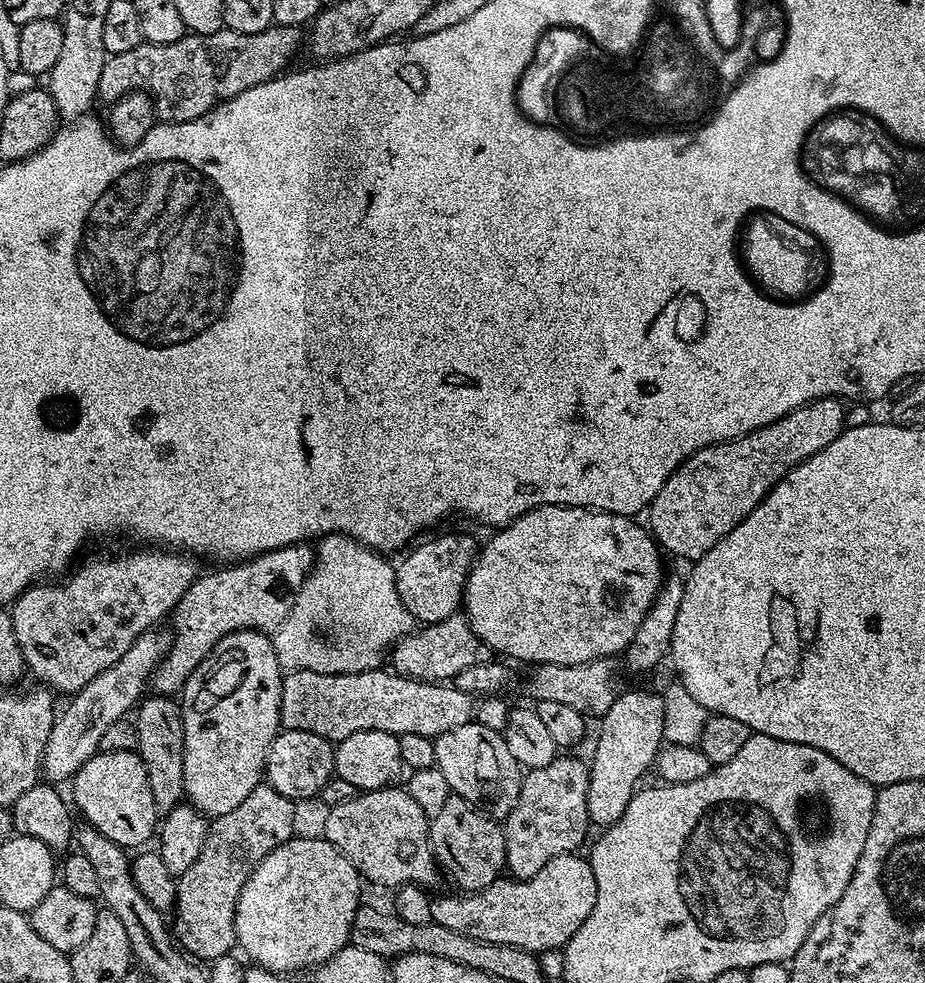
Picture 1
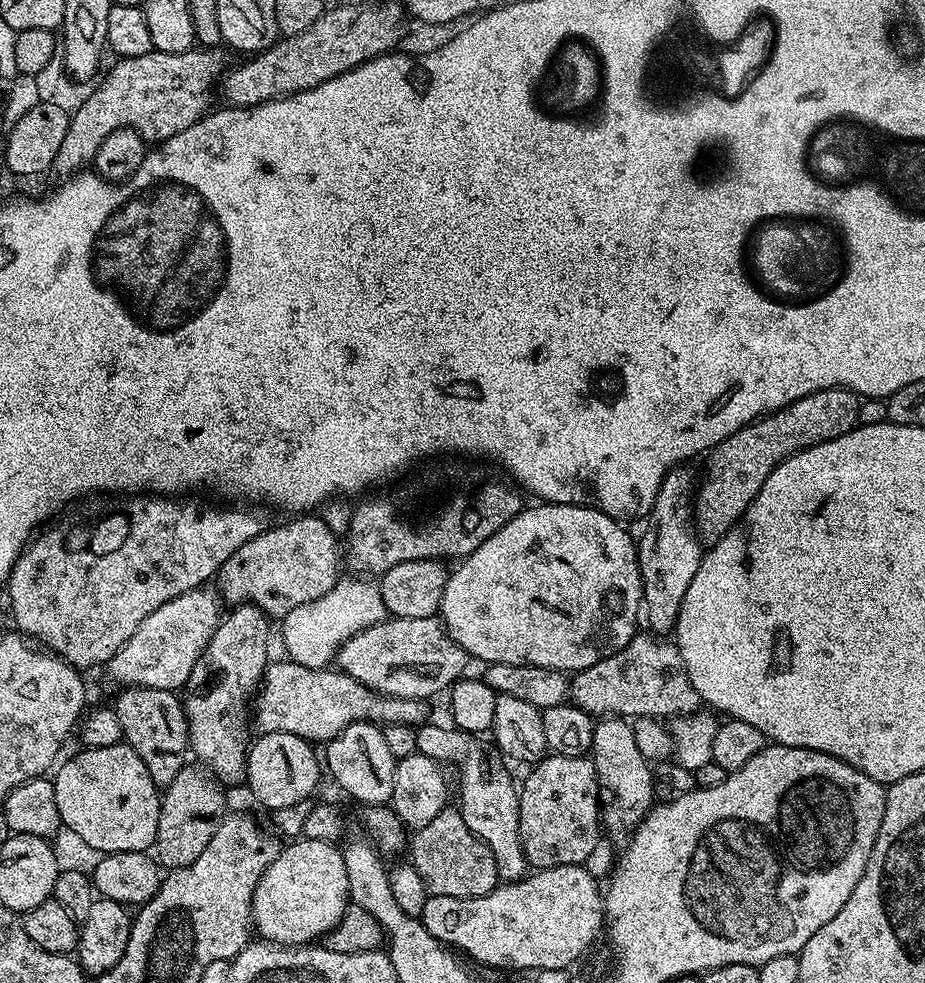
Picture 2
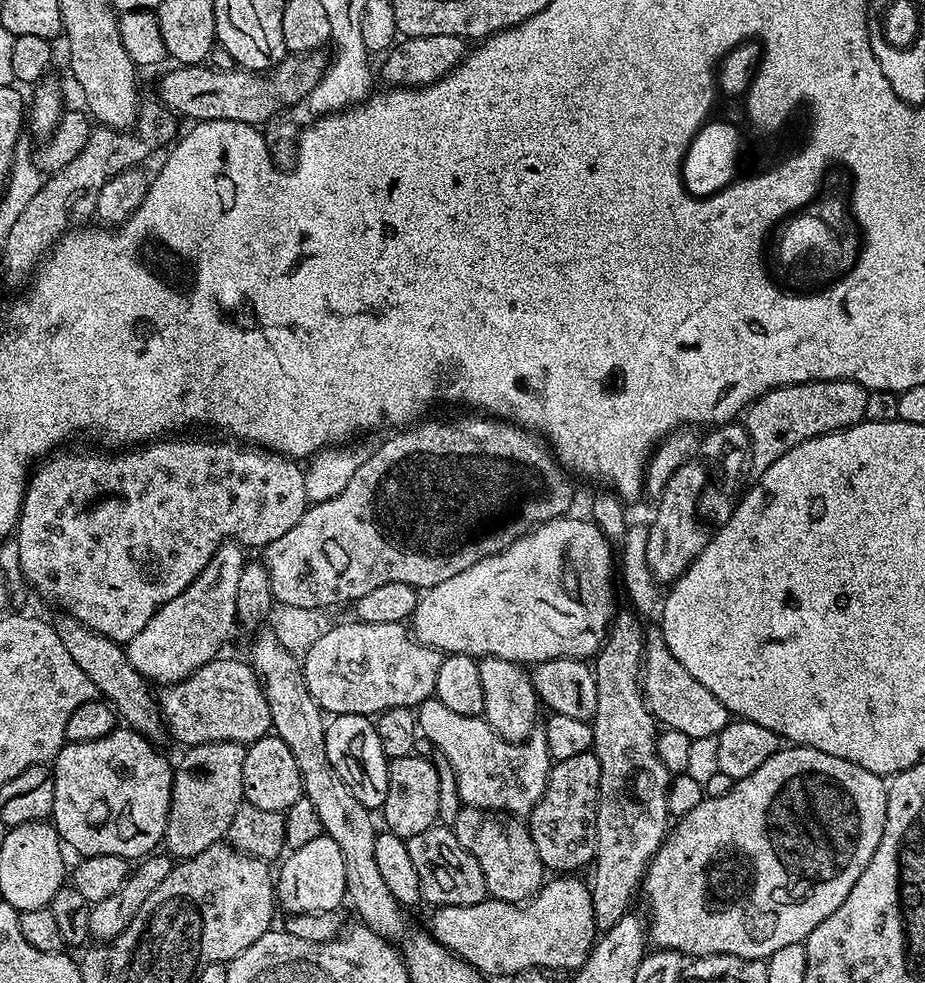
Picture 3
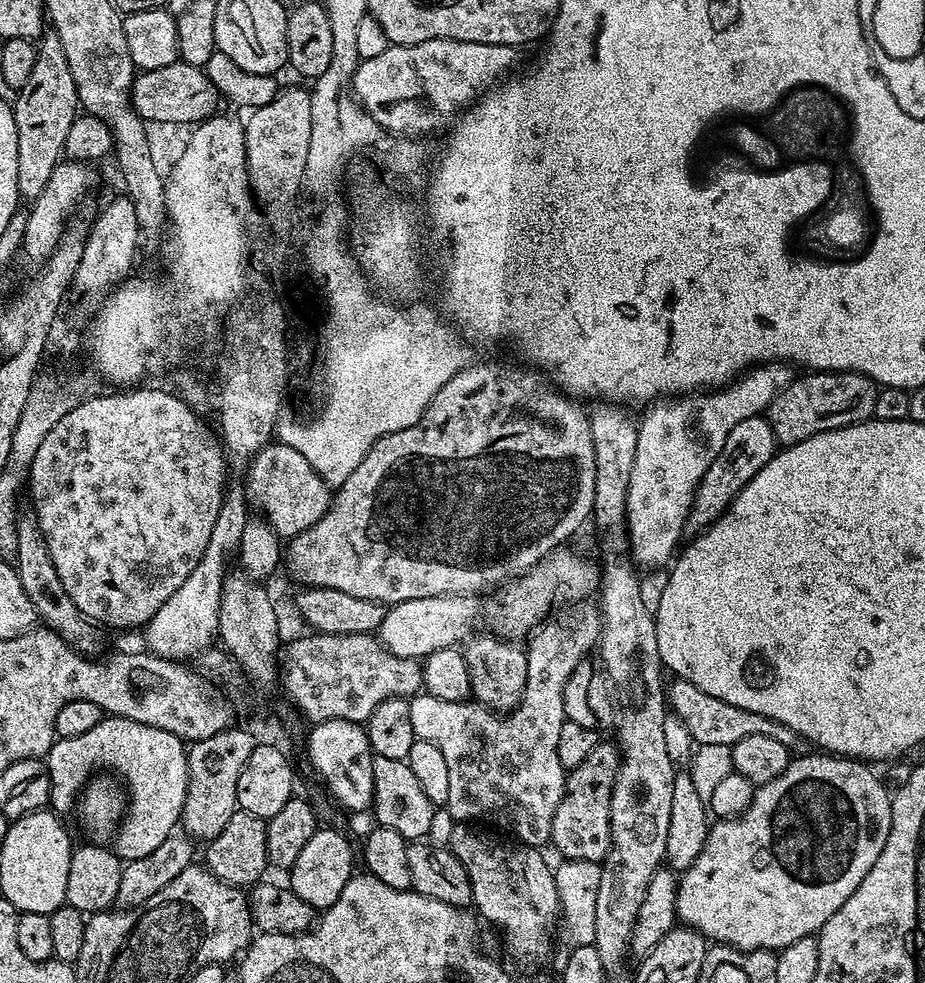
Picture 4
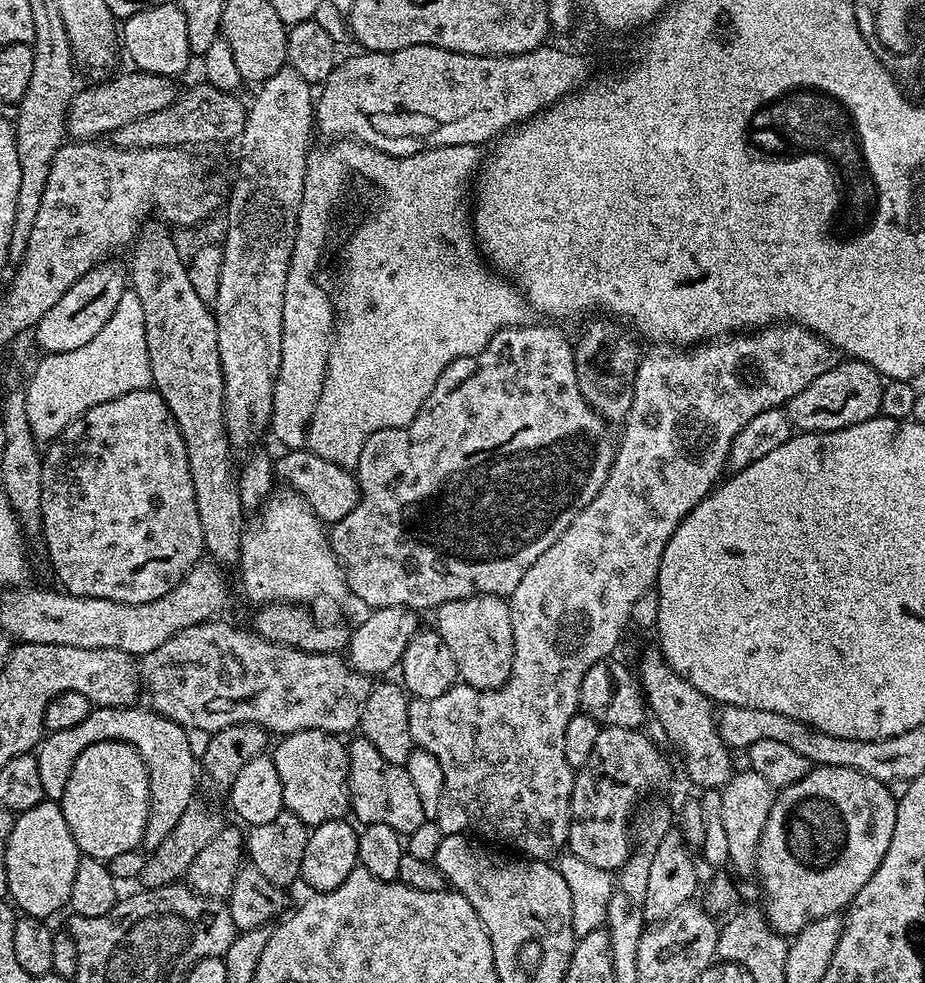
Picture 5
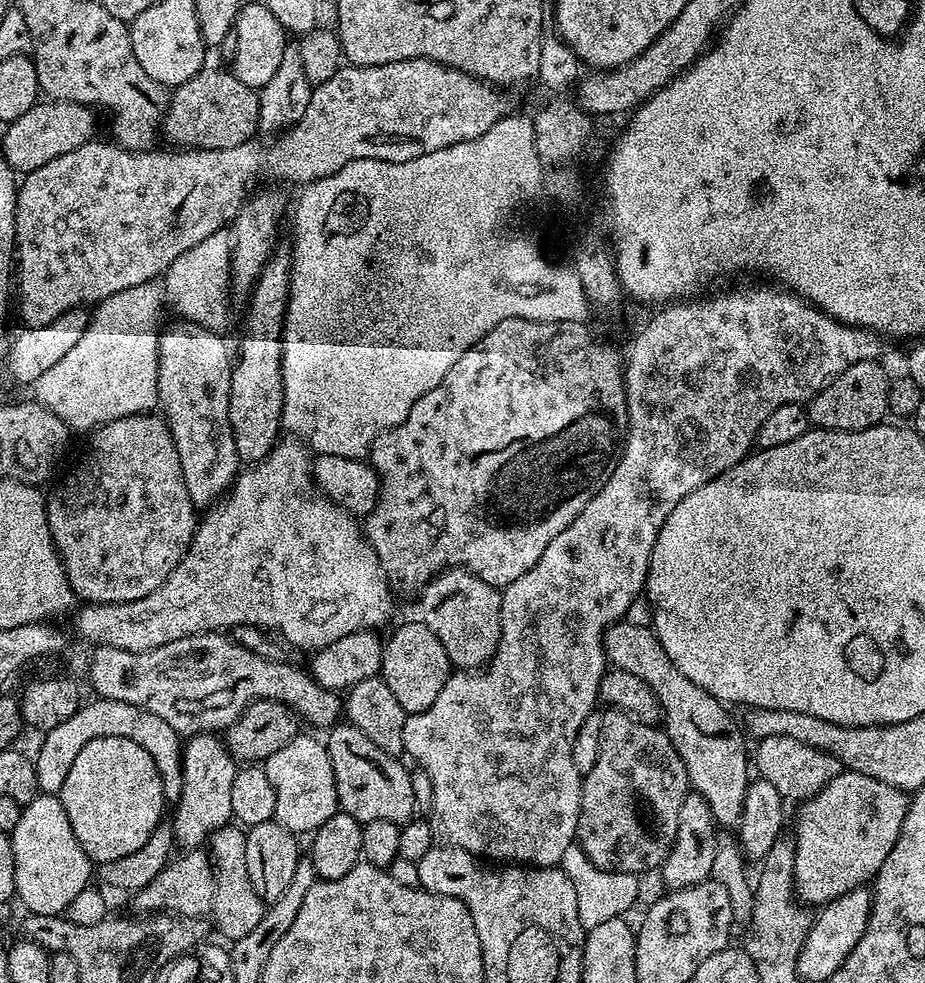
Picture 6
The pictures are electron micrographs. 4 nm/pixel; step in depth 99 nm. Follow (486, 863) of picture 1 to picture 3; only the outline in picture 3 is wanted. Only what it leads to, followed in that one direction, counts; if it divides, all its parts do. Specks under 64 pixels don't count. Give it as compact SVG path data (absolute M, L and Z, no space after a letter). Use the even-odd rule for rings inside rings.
M434 826L430 830L422 830L422 834L414 834L408 839L410 859L418 869L420 883L420 899L426 905L432 904L436 908L444 906L474 906L483 900L489 899L486 878L482 874L482 866L458 842L452 833L451 827Z

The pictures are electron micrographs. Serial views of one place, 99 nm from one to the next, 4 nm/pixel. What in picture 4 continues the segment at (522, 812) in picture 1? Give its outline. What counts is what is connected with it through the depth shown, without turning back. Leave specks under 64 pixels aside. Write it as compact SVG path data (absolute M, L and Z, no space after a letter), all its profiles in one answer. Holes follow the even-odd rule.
M598 742L582 766L571 769L564 782L562 802L554 810L551 847L556 847L566 860L585 860L600 864L608 855L610 838L610 794L620 765L620 749L615 743Z

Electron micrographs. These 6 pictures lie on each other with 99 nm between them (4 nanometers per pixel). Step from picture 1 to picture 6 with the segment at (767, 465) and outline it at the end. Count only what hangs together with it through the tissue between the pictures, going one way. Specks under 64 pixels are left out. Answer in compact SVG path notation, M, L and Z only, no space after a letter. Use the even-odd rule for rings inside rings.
M859 360L854 366L842 370L813 400L807 401L809 425L835 430L857 432L874 427L889 415L889 373L884 373L883 363L875 360Z

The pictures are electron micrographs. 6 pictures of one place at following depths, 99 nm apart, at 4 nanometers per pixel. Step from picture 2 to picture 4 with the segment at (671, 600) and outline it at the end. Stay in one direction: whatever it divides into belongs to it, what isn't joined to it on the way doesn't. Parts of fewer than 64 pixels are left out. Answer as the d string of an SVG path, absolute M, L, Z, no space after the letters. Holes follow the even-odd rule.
M763 415L751 416L738 422L738 426L734 426L734 430L726 434L726 442L722 450L718 450L718 458L710 462L710 470L702 474L688 511L687 531L699 534L709 528L732 505L733 498L746 487L750 478L754 478L754 474L758 474L758 470L762 470L762 466L766 466L766 462L770 462L777 451L776 435Z

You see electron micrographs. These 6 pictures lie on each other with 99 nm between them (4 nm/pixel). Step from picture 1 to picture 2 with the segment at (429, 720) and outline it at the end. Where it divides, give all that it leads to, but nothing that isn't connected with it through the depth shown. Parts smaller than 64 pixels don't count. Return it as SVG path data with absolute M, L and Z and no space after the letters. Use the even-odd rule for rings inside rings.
M281 658L280 661L269 663L264 671L264 683L259 689L254 700L254 724L261 733L286 731L288 734L300 735L304 740L311 742L327 742L333 740L346 726L351 724L363 724L375 722L377 725L385 724L410 724L419 726L429 719L429 705L422 700L414 698L394 698L383 696L381 692L374 692L372 689L362 686L354 678L350 678L345 672L339 670L325 670L322 668L307 668L294 661Z

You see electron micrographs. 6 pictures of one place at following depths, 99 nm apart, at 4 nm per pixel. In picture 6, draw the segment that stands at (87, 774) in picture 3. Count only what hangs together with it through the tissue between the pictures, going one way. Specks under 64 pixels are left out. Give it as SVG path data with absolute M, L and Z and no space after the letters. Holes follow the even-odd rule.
M92 698L92 701L81 703L76 711L66 722L54 726L54 730L43 733L40 749L34 752L36 777L40 792L44 794L57 794L62 790L62 782L74 763L74 758L82 750L82 746L94 738L102 738L106 735L121 735L122 738L133 739L146 748L154 763L158 766L164 787L164 798L168 802L176 802L180 799L180 791L183 784L183 762L181 760L182 736L181 733L170 726L170 722L162 722L158 714L150 714L150 710L142 710L130 702L118 702L117 700L101 700Z

